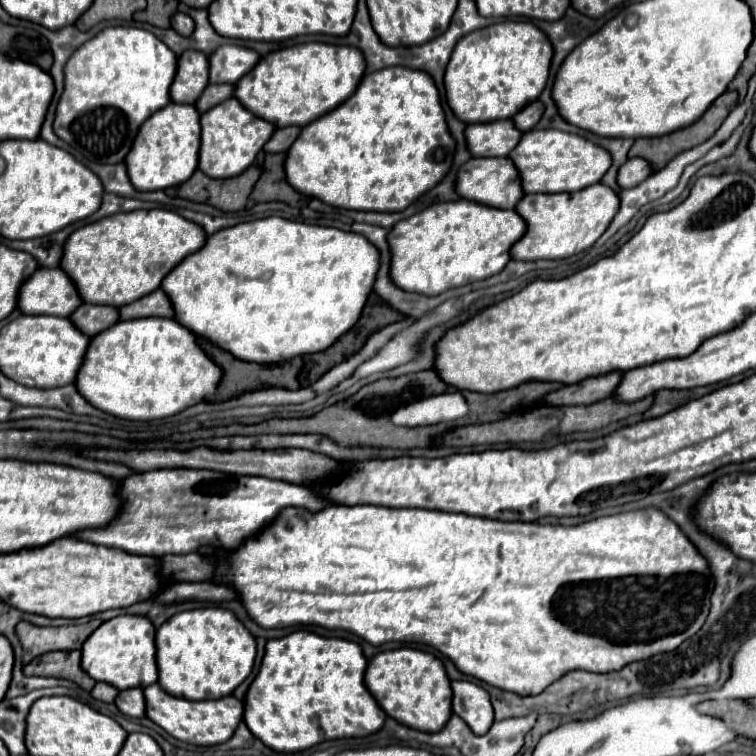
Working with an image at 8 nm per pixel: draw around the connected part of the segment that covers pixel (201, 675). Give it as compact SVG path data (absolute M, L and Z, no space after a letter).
M198 608L174 614L156 632L158 684L178 698L201 701L232 694L252 672L256 642L244 624L222 608Z

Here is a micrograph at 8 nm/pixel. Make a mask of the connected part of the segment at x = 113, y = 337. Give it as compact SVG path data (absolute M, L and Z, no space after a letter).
M166 318L122 320L94 336L86 366L78 374L78 392L102 412L126 420L160 420L206 402L222 380L222 368L196 344L194 334Z

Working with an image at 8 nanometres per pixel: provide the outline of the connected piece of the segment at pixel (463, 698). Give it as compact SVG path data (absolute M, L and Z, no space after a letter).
M452 682L454 702L452 710L458 714L474 734L486 734L494 722L494 712L490 708L490 696L486 690L474 682Z

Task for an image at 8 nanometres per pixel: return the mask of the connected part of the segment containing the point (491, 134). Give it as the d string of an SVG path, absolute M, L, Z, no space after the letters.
M496 120L466 128L472 156L508 156L522 136L524 132L518 130L512 120Z

